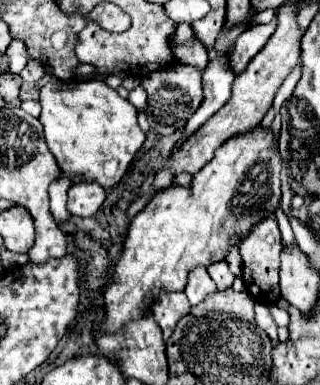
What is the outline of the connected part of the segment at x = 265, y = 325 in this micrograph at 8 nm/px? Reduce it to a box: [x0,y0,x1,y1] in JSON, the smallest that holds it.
[255,304,277,340]

